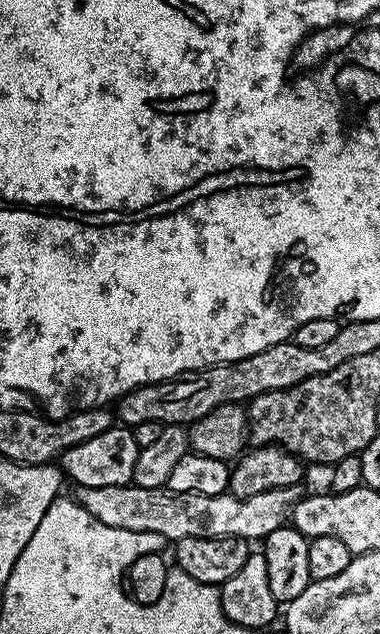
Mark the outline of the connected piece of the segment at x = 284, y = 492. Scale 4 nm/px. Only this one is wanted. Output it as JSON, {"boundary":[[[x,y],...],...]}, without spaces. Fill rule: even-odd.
{"boundary":[[[135,484],[106,488],[76,486],[74,490],[76,501],[90,512],[90,516],[94,516],[94,520],[102,520],[102,524],[110,524],[110,528],[126,528],[126,532],[158,532],[158,536],[165,540],[202,536],[258,542],[285,525],[292,507],[303,496],[301,485],[281,486],[246,498],[234,497],[227,492],[218,496],[202,496],[198,492],[174,492],[163,486],[142,488]]]}

